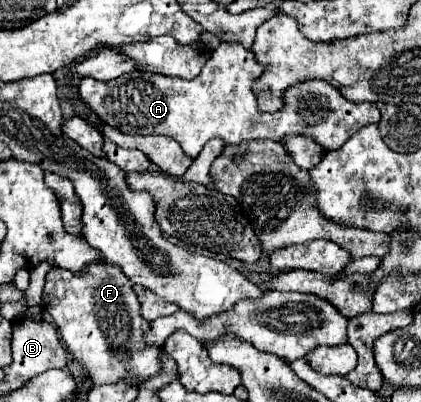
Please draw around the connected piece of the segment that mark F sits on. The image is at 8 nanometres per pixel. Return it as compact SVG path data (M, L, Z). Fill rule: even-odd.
M98 260L78 274L52 268L46 274L42 306L54 318L68 352L96 384L114 384L118 380L140 384L158 374L160 348L144 346L144 334L150 330L150 324L140 318L140 304L132 282L120 266Z

